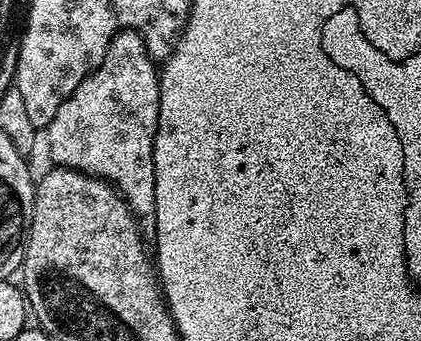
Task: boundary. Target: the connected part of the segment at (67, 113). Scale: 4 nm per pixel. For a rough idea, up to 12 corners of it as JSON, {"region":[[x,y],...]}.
{"region":[[111,39],[43,133],[52,164],[153,217],[159,69]]}

